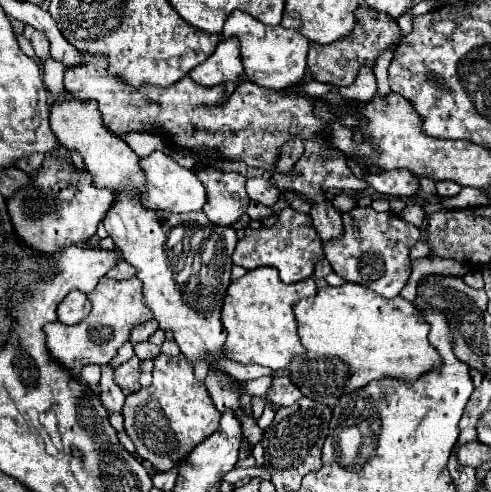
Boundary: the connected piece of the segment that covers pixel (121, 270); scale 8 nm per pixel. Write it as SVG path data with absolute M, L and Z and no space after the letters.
M122 260L122 262L118 262L118 266L116 266L116 268L112 268L112 270L108 272L108 276L112 276L112 278L118 278L118 280L132 278L134 274L136 274L136 270L134 270L132 266L128 266L124 260Z

